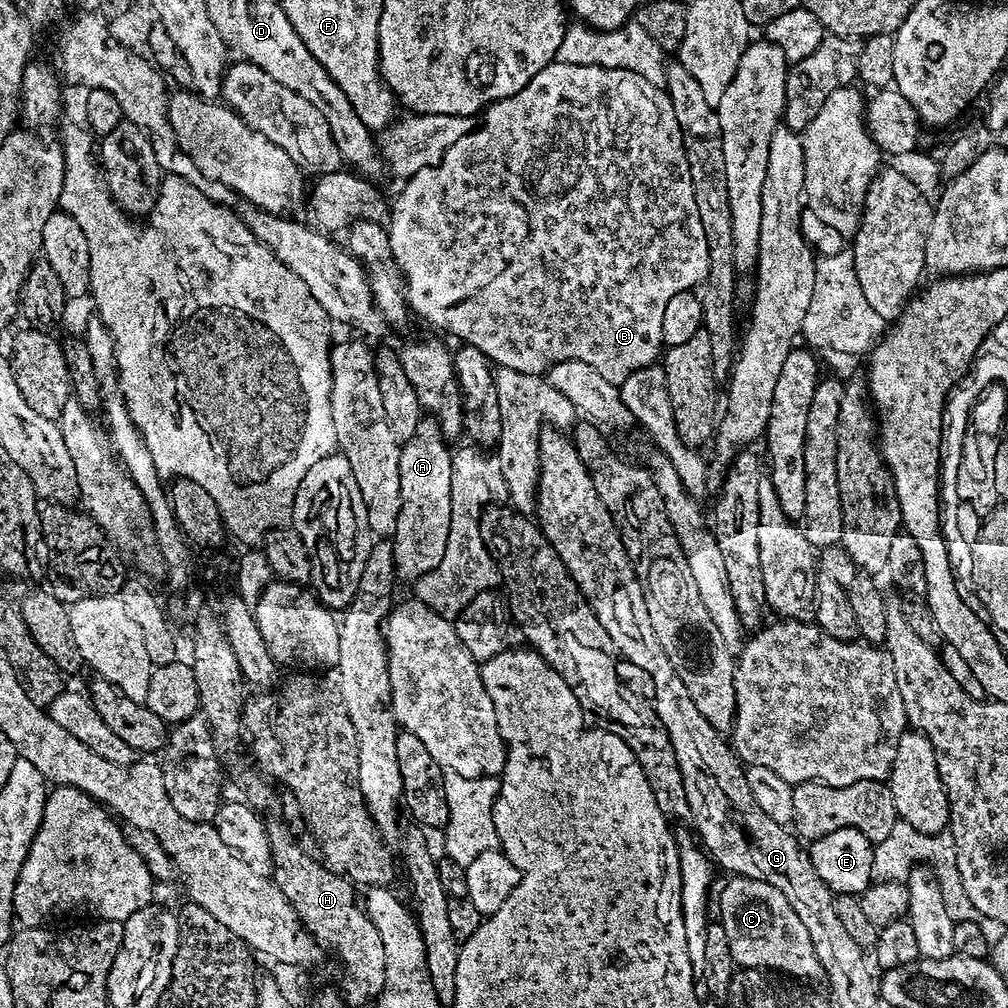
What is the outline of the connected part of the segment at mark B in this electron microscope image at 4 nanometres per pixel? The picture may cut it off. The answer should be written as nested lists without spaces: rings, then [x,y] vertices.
[[[553,62],[547,64],[518,94],[514,94],[505,100],[498,100],[483,109],[482,117],[484,121],[479,121],[478,126],[473,127],[470,134],[458,138],[450,150],[440,159],[440,163],[427,168],[418,170],[418,174],[407,177],[403,181],[404,189],[393,199],[390,204],[390,215],[386,220],[386,229],[388,231],[390,250],[393,251],[394,263],[403,277],[404,295],[407,299],[409,309],[416,312],[428,324],[433,324],[436,328],[441,328],[444,332],[449,332],[452,336],[457,336],[457,341],[474,346],[486,354],[493,365],[510,367],[511,370],[522,371],[527,375],[536,373],[547,373],[549,368],[554,367],[558,362],[567,360],[577,360],[586,362],[586,366],[594,366],[602,378],[606,378],[611,384],[619,385],[634,370],[647,368],[648,365],[657,363],[658,357],[662,352],[664,339],[662,338],[662,313],[666,310],[666,302],[674,298],[674,294],[695,289],[703,285],[704,280],[708,277],[708,255],[706,254],[706,238],[702,234],[702,222],[698,219],[698,205],[694,203],[694,186],[690,182],[690,170],[686,162],[686,150],[682,142],[682,130],[678,126],[678,118],[674,118],[674,106],[670,102],[667,92],[663,87],[656,87],[642,78],[641,74],[636,74],[631,70],[624,69],[606,69],[596,65],[566,65]]]

